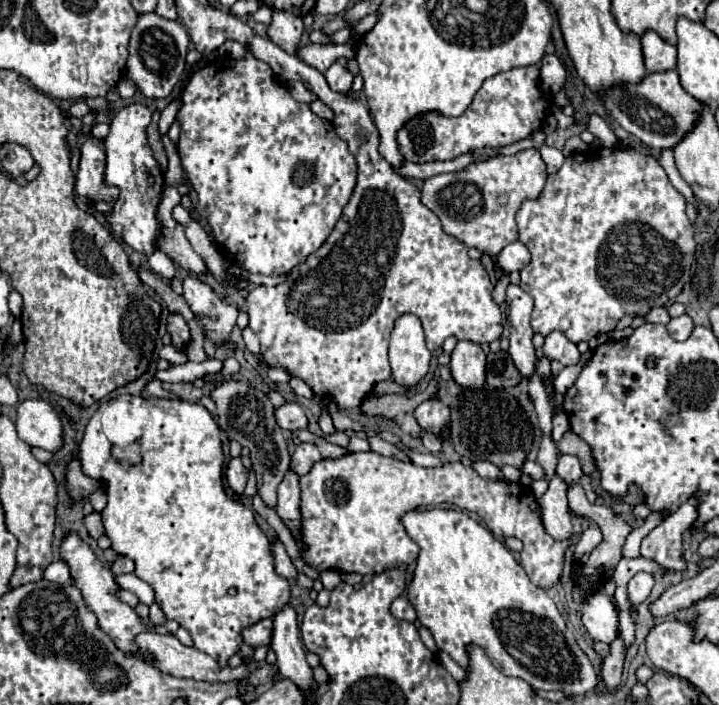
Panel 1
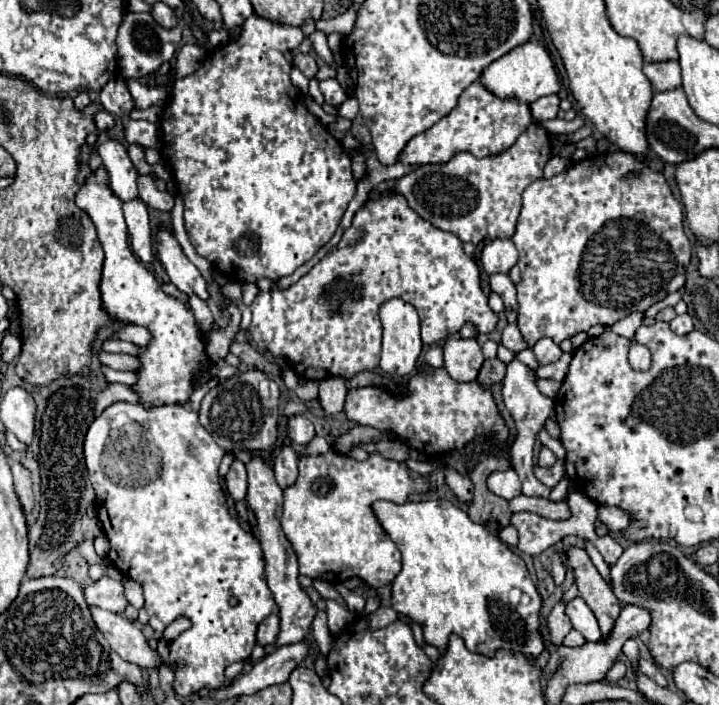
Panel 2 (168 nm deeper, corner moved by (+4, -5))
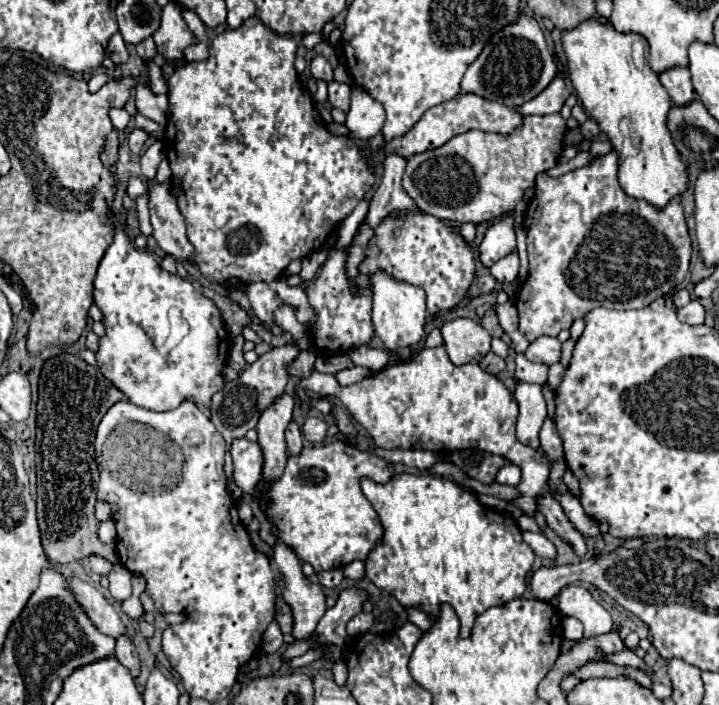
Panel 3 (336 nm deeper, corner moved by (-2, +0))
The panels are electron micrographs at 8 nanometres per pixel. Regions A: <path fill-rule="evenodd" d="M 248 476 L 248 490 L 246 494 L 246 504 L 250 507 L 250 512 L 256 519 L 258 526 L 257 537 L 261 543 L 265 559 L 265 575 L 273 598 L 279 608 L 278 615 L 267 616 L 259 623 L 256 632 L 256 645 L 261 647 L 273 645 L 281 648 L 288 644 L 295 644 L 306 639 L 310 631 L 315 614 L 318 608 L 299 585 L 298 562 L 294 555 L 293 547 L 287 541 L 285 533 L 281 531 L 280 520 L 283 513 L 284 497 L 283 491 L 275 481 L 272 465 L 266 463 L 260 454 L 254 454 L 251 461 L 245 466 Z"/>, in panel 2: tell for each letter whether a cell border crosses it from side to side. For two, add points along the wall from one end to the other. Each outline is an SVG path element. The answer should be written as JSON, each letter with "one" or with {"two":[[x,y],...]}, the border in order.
{"A":{"two":[[278,615],[279,630],[274,643]]}}

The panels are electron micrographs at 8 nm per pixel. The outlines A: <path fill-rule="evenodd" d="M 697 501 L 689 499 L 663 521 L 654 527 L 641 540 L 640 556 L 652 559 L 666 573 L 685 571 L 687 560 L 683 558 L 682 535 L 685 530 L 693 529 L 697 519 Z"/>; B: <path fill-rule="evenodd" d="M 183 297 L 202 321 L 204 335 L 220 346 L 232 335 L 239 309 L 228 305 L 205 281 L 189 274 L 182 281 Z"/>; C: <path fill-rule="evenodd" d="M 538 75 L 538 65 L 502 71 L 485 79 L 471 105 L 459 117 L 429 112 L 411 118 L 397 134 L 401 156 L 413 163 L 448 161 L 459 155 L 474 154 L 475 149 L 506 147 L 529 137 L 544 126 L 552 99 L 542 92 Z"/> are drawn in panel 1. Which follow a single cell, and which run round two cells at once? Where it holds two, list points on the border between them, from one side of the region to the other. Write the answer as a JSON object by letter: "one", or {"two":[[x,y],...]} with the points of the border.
{"A":"one","B":"one","C":"one"}

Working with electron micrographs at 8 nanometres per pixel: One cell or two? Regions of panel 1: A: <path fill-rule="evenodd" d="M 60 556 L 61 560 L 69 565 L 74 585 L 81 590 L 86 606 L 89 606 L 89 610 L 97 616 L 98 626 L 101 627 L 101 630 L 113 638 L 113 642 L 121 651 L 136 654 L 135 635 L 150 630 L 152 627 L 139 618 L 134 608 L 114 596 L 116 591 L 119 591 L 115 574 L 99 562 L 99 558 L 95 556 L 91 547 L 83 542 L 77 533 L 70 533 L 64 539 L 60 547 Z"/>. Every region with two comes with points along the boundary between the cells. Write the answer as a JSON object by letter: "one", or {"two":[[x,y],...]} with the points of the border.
{"A":"one"}

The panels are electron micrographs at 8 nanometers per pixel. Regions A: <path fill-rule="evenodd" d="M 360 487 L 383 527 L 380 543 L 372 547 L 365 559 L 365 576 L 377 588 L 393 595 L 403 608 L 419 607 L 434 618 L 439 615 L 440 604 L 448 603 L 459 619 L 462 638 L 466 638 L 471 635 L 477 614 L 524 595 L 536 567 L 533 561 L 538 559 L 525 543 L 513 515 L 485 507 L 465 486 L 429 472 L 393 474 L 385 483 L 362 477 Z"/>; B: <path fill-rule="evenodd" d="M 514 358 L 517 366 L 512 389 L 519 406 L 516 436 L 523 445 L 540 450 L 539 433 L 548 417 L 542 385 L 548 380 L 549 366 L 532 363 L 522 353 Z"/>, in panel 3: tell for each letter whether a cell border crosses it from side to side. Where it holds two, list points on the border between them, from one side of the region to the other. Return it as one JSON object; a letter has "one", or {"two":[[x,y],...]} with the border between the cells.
{"A":"one","B":{"two":[[515,384],[519,382],[536,382],[541,386]]}}

